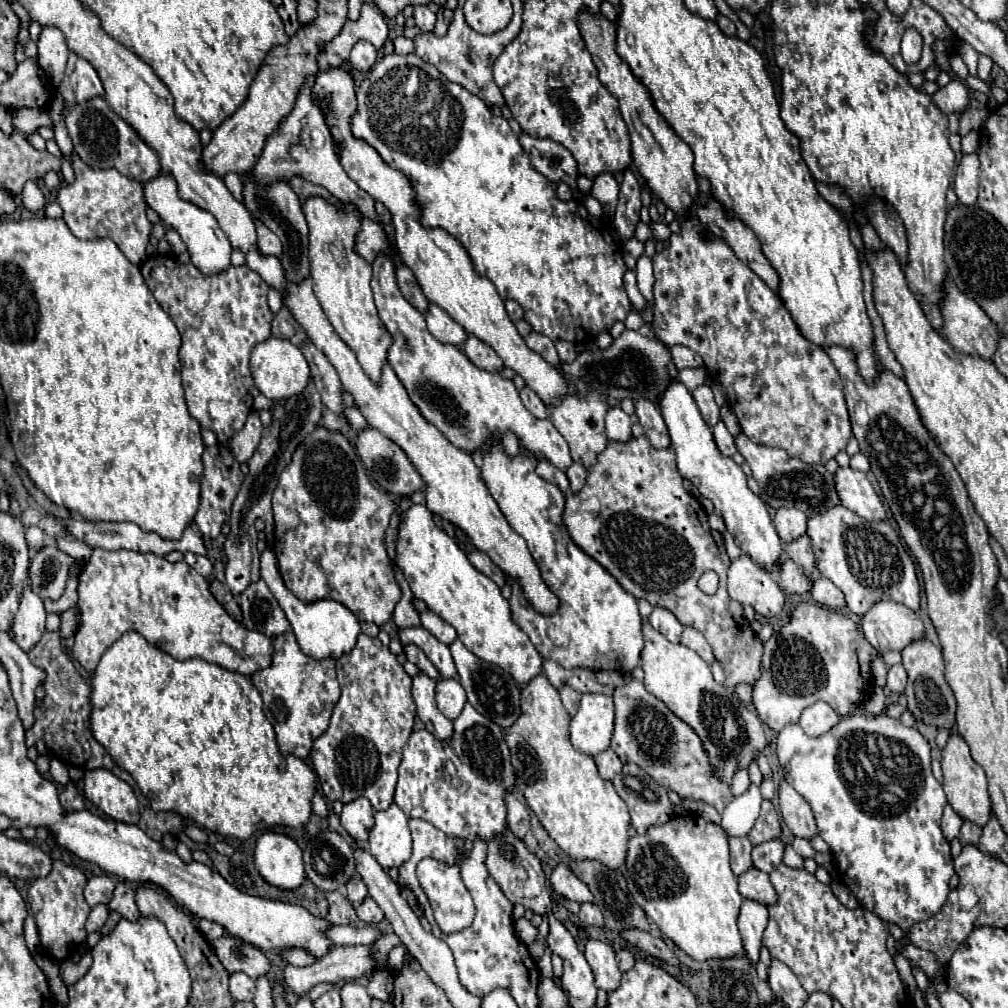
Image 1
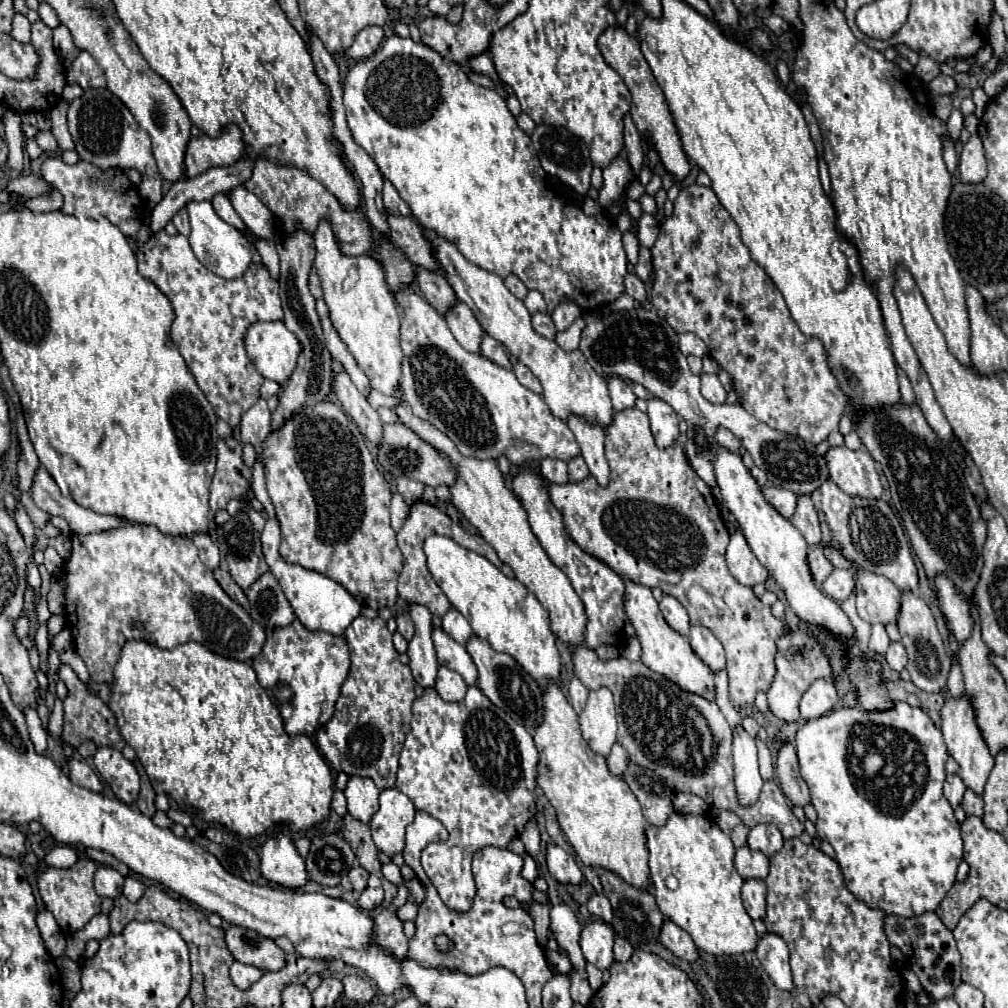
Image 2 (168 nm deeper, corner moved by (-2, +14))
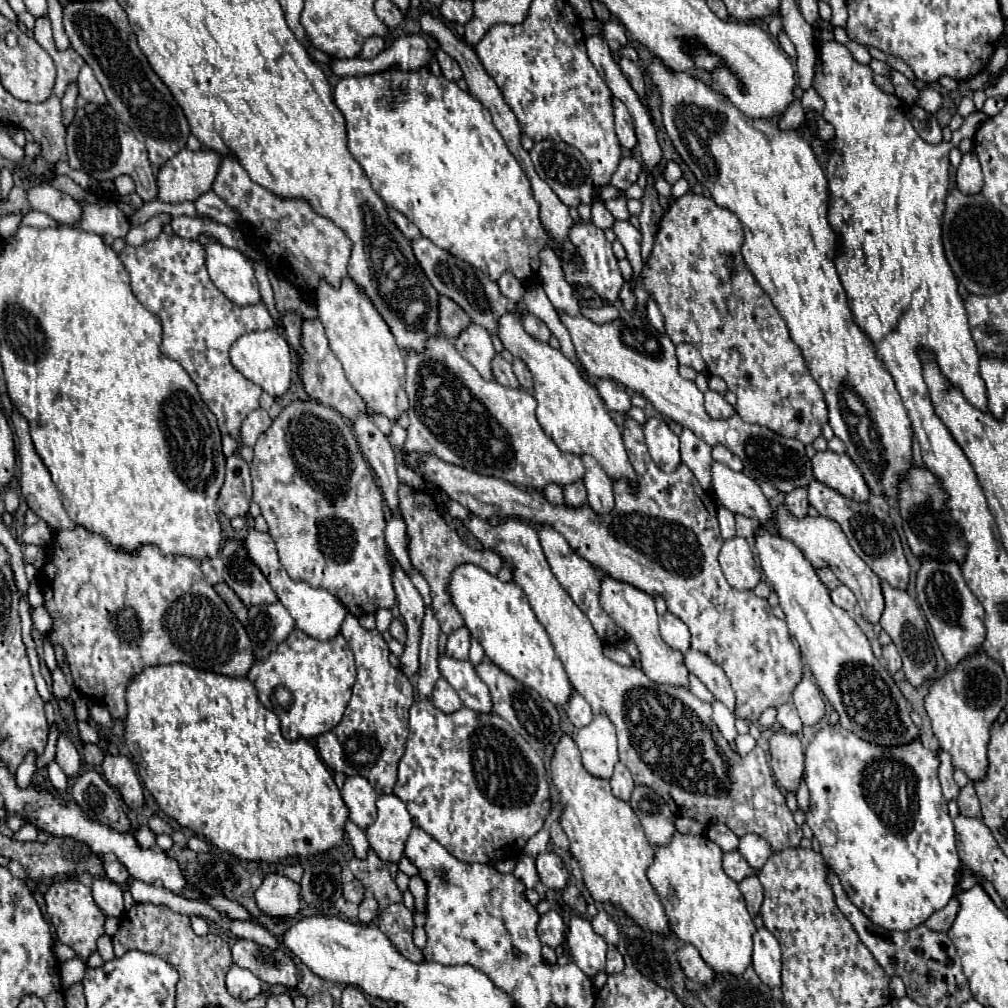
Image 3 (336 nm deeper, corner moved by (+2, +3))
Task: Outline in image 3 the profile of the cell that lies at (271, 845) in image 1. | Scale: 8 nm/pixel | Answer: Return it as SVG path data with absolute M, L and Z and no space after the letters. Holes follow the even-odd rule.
M272 873L254 893L260 913L274 919L292 919L300 911L300 885Z

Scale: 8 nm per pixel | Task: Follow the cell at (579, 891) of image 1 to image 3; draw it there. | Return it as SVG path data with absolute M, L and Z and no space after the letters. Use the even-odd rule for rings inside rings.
M540 853L536 857L536 869L540 875L540 881L556 891L562 891L568 885L568 871L562 863L562 859L556 853Z

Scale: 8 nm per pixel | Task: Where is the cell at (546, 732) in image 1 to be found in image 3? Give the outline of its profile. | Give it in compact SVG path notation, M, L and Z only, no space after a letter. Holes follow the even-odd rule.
M564 735L552 757L552 781L560 791L560 801L566 805L560 825L570 839L570 853L580 863L584 885L594 901L620 907L634 923L658 933L670 935L664 907L646 879L646 869L654 861L654 847L648 843L642 823L634 815L630 803L618 801L606 779L590 775L582 761L576 743Z

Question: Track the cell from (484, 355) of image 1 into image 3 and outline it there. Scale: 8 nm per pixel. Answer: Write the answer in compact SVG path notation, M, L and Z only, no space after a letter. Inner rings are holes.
M500 355L494 357L494 363L492 363L492 369L494 369L494 377L498 383L502 383L504 387L512 387L512 389L520 389L520 383L516 379L516 375L512 373L512 365L508 361L504 361Z

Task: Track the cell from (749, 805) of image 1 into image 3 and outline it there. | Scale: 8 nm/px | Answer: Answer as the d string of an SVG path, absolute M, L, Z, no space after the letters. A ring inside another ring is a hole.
M714 701L712 703L712 719L714 723L718 725L720 733L724 735L724 739L728 739L728 743L734 747L734 737L738 735L736 733L736 727L734 727L734 715L720 703L720 701Z

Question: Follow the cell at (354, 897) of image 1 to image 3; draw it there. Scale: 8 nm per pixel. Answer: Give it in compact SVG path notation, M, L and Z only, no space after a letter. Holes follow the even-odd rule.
M352 881L352 883L346 883L344 885L344 899L346 901L352 901L352 903L360 903L364 897L364 887L360 881Z

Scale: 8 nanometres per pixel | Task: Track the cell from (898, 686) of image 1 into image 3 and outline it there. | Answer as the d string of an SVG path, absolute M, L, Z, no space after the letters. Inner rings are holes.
M888 643L886 647L882 647L882 657L886 661L886 669L890 673L896 673L900 667L902 667L902 659L900 659L900 653L896 651L894 643Z

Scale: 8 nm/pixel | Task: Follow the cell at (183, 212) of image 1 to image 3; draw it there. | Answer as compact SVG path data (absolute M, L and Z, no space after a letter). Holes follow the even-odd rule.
M200 237L198 241L206 245L206 265L210 279L232 303L240 307L262 303L258 281L246 255L242 255L238 249L218 245L208 237Z

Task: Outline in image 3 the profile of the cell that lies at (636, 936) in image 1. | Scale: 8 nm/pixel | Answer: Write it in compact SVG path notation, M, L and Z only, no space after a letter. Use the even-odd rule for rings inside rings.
M684 945L682 949L678 949L678 961L688 979L704 983L704 985L712 985L714 971L712 971L712 967L708 967L704 963L704 959L700 957L700 953L694 945Z

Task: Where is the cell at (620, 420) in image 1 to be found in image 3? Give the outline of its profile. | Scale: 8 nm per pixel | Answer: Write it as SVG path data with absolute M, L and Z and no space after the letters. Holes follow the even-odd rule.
M596 379L596 389L610 411L626 413L630 409L630 395L626 393L624 385L612 379Z

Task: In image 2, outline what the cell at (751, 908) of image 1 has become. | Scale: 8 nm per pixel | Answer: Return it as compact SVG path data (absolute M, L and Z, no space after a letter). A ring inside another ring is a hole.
M744 880L742 902L752 920L766 916L766 884L764 880Z

